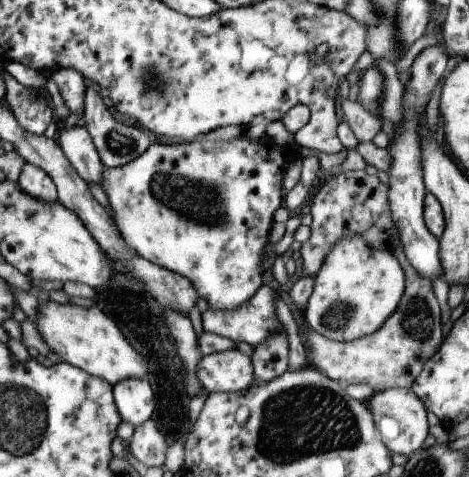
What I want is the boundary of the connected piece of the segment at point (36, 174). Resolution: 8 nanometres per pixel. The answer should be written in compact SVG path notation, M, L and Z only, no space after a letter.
M26 162L19 173L17 183L33 199L41 199L43 203L58 201L58 191L52 177L39 166Z

